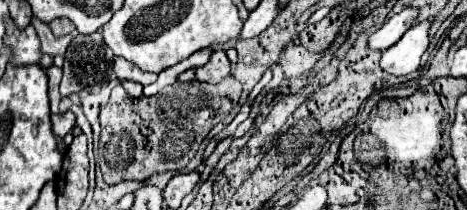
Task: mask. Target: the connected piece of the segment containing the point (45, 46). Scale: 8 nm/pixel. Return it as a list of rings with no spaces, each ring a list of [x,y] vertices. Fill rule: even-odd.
[[[31,19],[31,24],[33,28],[35,28],[35,32],[37,32],[37,36],[39,36],[39,40],[41,40],[41,50],[45,52],[45,54],[51,54],[51,56],[59,56],[59,54],[65,54],[65,50],[67,50],[67,46],[69,46],[69,42],[71,42],[71,36],[61,36],[61,38],[55,38],[53,34],[51,34],[51,30],[49,30],[49,26],[47,23],[41,22],[41,20]]]

